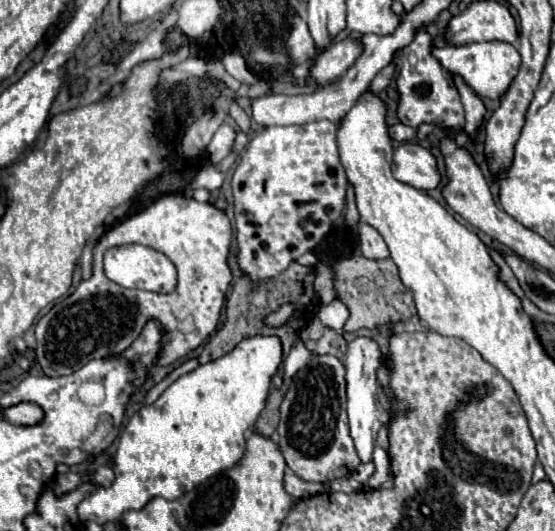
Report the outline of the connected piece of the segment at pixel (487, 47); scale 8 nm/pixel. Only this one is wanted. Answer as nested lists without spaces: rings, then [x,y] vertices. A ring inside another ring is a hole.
[[[482,41],[482,43],[468,43],[468,45],[446,45],[446,47],[434,47],[432,51],[440,65],[448,69],[454,75],[460,75],[478,97],[488,99],[500,99],[506,89],[510,87],[512,79],[518,73],[520,67],[520,53],[514,45],[504,41]]]

